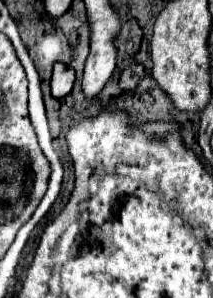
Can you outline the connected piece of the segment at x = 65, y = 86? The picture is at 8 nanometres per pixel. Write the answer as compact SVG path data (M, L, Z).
M55 63L53 79L51 79L51 93L55 99L61 99L71 93L75 83L75 71L63 63Z

